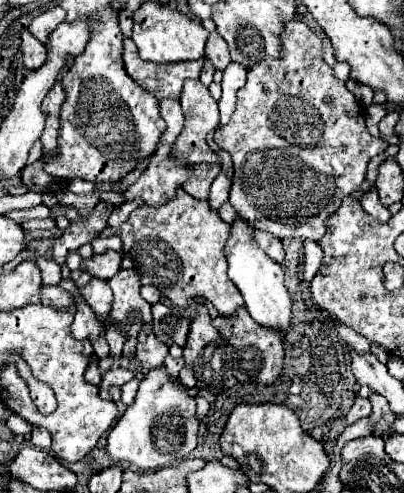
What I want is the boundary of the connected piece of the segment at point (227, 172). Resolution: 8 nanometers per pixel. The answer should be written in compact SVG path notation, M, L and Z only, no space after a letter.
M209 138L209 142L211 142L213 150L217 150L217 154L223 158L221 174L213 180L213 184L211 184L211 194L209 194L209 206L211 206L211 210L213 210L213 212L217 212L217 210L219 210L219 206L221 206L223 202L227 202L227 200L229 200L231 182L233 182L233 164L231 164L231 156L229 156L227 152L219 150L219 148L213 144L213 140L211 140L211 138Z

